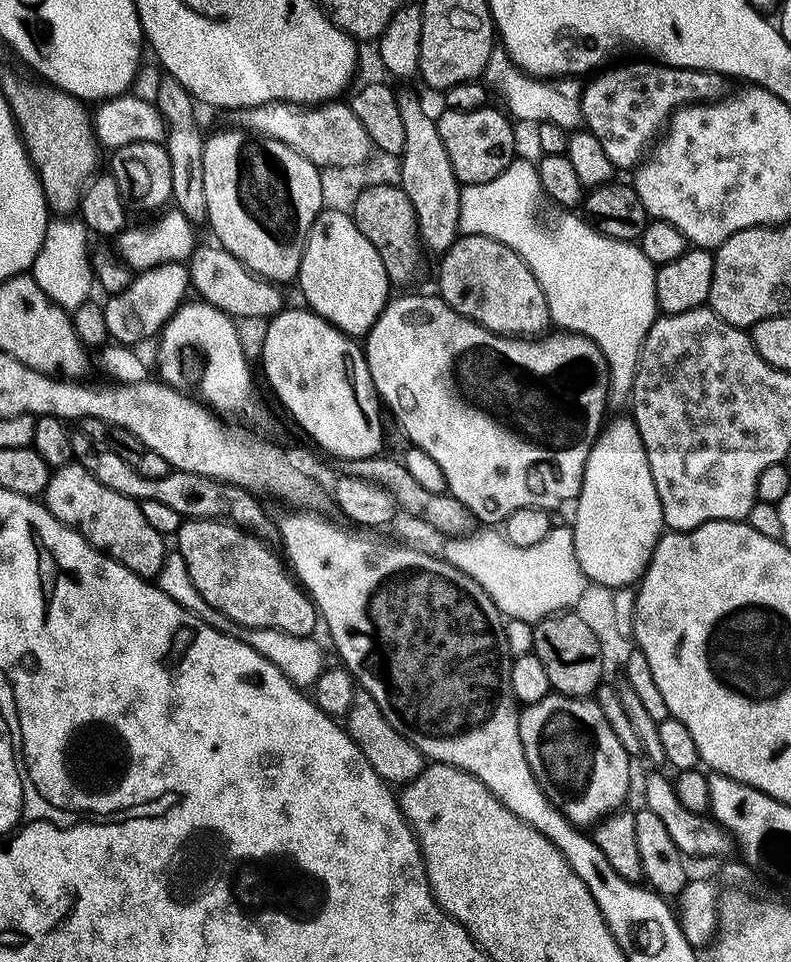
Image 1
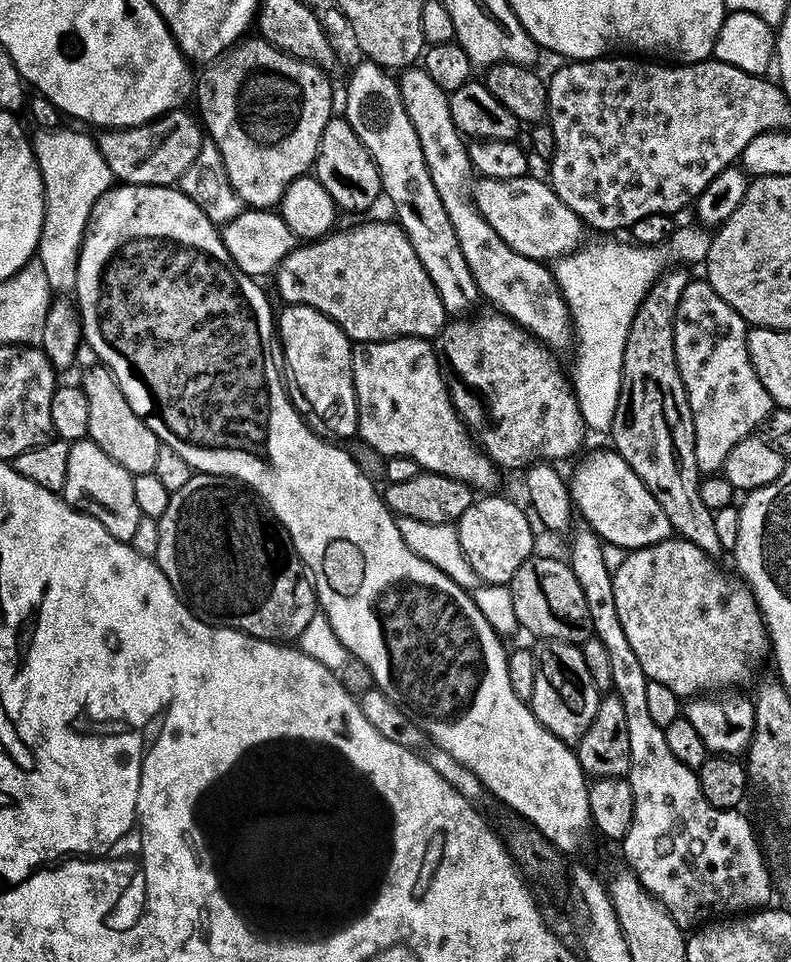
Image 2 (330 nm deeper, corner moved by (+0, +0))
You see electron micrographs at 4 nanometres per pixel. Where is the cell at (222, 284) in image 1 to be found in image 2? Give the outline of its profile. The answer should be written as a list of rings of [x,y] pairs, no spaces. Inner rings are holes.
[[[372,220],[369,224],[356,224],[353,228],[346,229],[345,232],[336,230],[321,239],[301,243],[293,248],[290,254],[286,254],[286,258],[274,273],[275,280],[276,288],[280,291],[280,296],[284,299],[283,303],[285,305],[305,304],[322,314],[326,314],[353,342],[394,340],[397,336],[435,338],[439,336],[446,323],[446,313],[442,306],[442,298],[438,298],[438,290],[434,290],[434,282],[430,282],[430,274],[426,274],[426,266],[422,266],[422,262],[418,262],[418,254],[414,254],[414,246],[410,246],[410,238],[406,238],[406,234],[400,229],[400,225],[395,222],[387,224],[384,220]]]

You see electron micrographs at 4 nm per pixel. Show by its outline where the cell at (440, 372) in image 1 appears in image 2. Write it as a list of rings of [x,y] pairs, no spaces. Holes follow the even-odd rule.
[[[397,336],[394,340],[360,342],[352,350],[352,373],[358,402],[358,436],[384,458],[405,456],[425,472],[437,472],[466,482],[473,490],[492,490],[498,469],[482,451],[467,423],[460,419],[448,393],[448,381],[436,349],[422,336]]]

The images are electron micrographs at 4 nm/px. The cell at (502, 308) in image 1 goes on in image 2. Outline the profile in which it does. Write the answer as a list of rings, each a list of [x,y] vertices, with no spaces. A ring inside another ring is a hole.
[[[488,310],[485,316],[479,316],[445,323],[434,340],[436,355],[447,372],[448,393],[460,419],[475,433],[482,451],[500,470],[524,470],[537,458],[544,462],[561,462],[574,455],[584,444],[586,429],[573,385],[552,357],[555,356],[553,349],[501,312]]]

